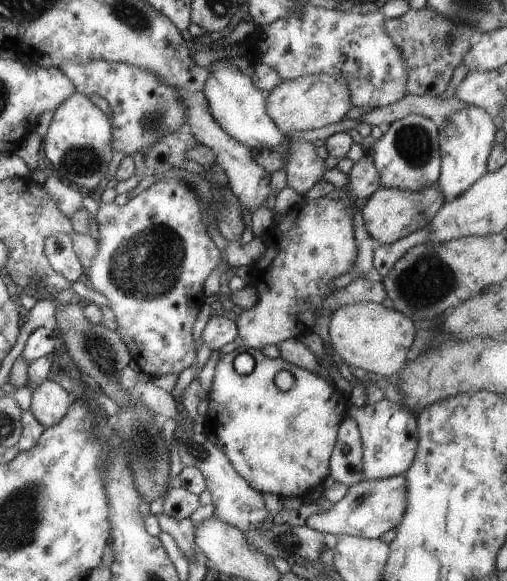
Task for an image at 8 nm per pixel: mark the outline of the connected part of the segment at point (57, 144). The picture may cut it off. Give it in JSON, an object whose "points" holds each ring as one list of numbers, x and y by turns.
{"points":[[75,90,58,104,43,139,45,156,53,164,59,179,82,191,93,190,103,176,108,176,109,162,115,151,112,147,112,124,89,98,89,95]]}

